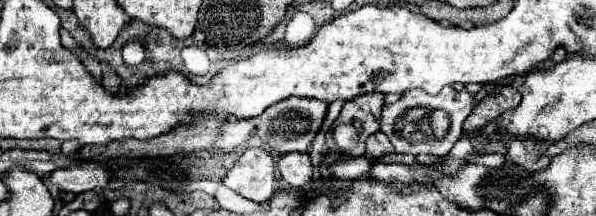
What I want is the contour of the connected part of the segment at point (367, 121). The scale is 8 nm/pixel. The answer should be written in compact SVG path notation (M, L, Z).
M365 93L365 97L355 97L353 101L347 101L343 105L341 117L355 119L355 123L361 123L361 137L359 137L359 143L355 149L355 157L365 153L367 137L379 129L381 107L383 107L383 95L381 93Z

